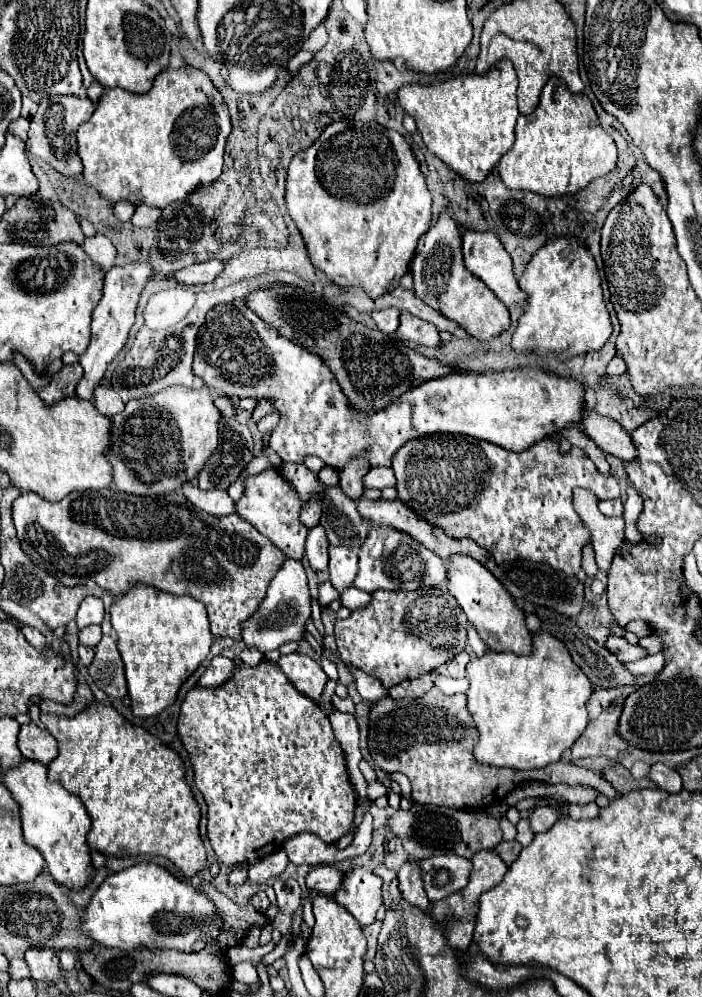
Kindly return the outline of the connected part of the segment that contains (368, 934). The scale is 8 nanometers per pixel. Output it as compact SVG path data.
M374 921L372 925L364 927L364 937L368 939L368 953L376 955L376 947L378 947L378 933L380 933L382 921Z

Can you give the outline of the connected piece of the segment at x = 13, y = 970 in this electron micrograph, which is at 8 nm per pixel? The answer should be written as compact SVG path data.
M12 959L10 961L10 977L14 981L20 981L20 979L28 979L30 977L30 971L28 971L28 965L24 963L24 959Z

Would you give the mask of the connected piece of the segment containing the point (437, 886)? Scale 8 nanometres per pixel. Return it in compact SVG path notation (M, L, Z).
M440 855L422 859L418 861L418 867L430 903L460 891L468 883L468 875L472 871L472 863L458 855Z

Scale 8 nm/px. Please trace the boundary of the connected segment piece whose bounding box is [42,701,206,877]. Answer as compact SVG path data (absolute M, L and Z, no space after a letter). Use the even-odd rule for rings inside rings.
M94 701L90 709L76 717L42 715L42 723L58 741L58 757L48 763L48 779L58 781L78 795L92 819L86 843L106 857L162 855L170 859L184 877L194 877L206 869L206 851L200 839L200 807L184 779L182 759L142 727L130 725L116 709Z

